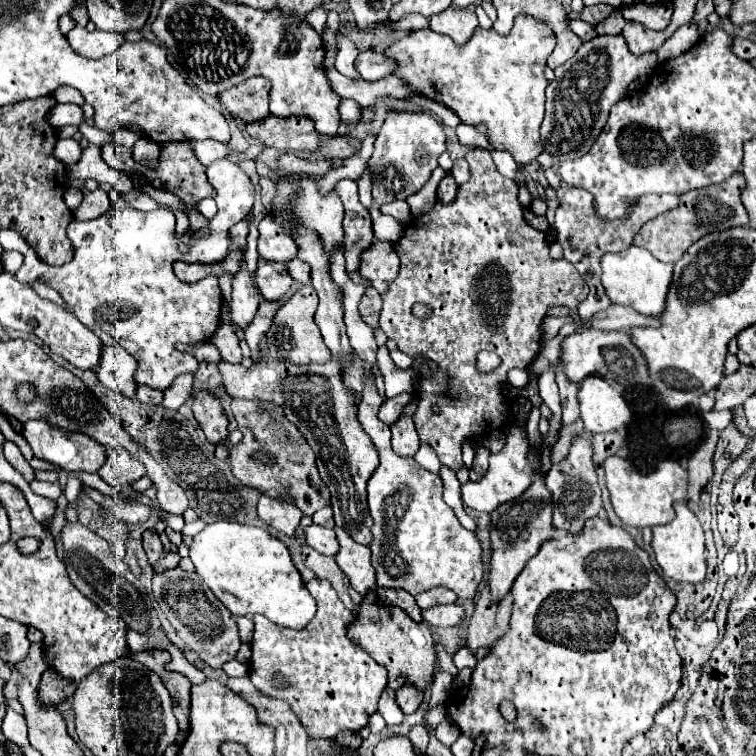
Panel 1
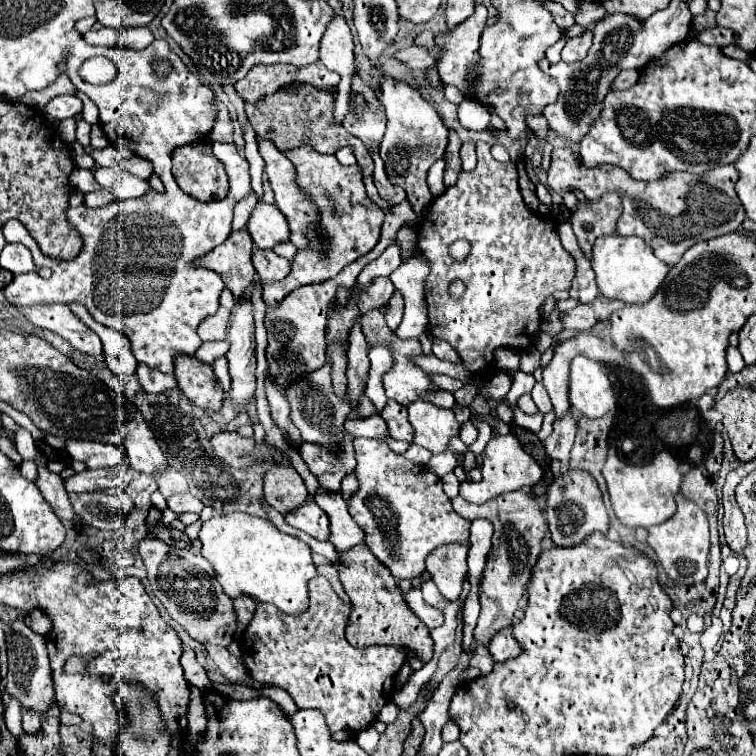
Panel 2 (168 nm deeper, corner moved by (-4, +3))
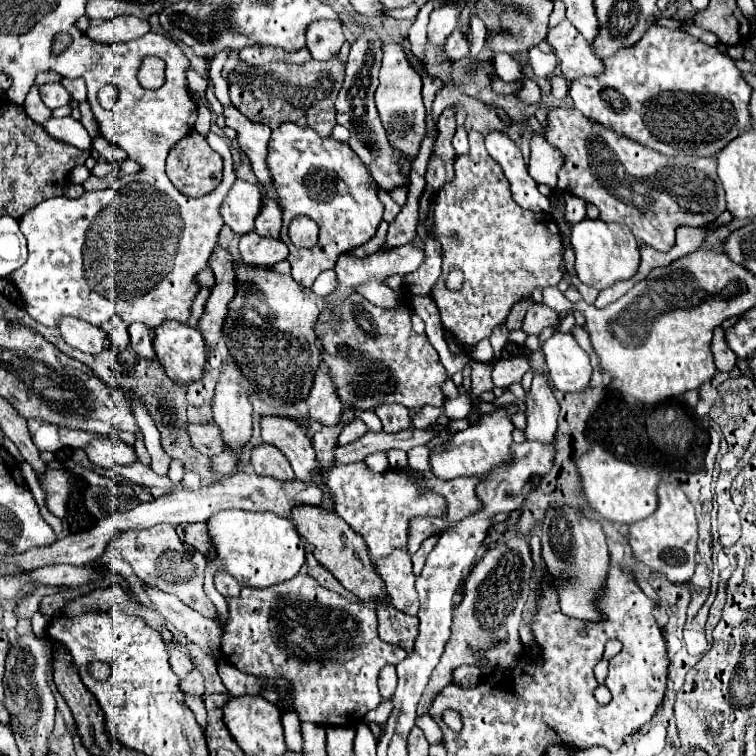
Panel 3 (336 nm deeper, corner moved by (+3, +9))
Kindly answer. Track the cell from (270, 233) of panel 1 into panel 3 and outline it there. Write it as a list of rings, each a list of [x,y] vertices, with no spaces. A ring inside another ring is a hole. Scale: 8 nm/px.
[[[236,179],[228,191],[224,203],[220,205],[220,215],[224,223],[236,233],[244,235],[254,231],[254,219],[260,211],[260,191],[254,183]]]

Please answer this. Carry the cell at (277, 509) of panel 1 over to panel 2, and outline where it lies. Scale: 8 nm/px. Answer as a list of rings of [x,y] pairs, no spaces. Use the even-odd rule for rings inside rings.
[[[273,465],[265,473],[263,491],[265,501],[281,515],[291,513],[291,509],[299,509],[299,505],[303,505],[307,497],[307,489],[301,475],[295,469],[279,465]]]

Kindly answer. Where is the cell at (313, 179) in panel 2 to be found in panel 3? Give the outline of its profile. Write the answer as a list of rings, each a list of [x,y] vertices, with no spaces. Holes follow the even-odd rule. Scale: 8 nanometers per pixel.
[[[282,123],[272,131],[268,141],[266,167],[270,169],[270,181],[284,213],[280,239],[290,249],[288,261],[296,283],[312,287],[322,271],[334,269],[340,253],[352,251],[374,237],[382,221],[384,205],[378,199],[378,187],[368,175],[368,169],[360,163],[360,157],[348,147],[348,143],[320,137],[310,127]],[[296,215],[306,215],[320,227],[320,239],[312,249],[294,247],[288,237],[288,225]]]

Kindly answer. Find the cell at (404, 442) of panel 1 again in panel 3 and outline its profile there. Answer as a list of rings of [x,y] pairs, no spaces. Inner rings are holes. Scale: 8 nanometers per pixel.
[[[396,403],[380,405],[380,407],[376,407],[376,415],[380,417],[386,433],[396,433],[396,431],[402,431],[402,429],[410,427],[408,409],[404,405],[396,405]]]

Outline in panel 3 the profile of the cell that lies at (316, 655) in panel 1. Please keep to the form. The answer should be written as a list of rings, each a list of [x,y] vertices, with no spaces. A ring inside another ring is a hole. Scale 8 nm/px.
[[[300,573],[296,575],[294,579],[290,579],[288,583],[278,583],[276,587],[268,587],[264,591],[256,589],[256,587],[242,587],[240,591],[240,597],[226,597],[228,601],[228,619],[226,623],[222,625],[222,645],[220,645],[220,651],[224,655],[224,659],[234,665],[236,669],[244,671],[244,673],[250,673],[250,675],[266,675],[266,677],[286,677],[292,681],[292,703],[294,703],[294,711],[300,715],[302,721],[310,721],[310,723],[316,723],[316,725],[354,725],[358,723],[370,709],[376,709],[380,705],[380,693],[378,693],[378,685],[376,685],[376,679],[378,679],[378,673],[382,667],[386,665],[396,665],[400,663],[400,659],[404,659],[406,651],[398,645],[390,645],[390,643],[384,643],[380,637],[378,637],[378,621],[376,621],[376,609],[368,603],[362,603],[362,601],[348,601],[344,599],[342,595],[318,585],[310,575],[306,573]]]

